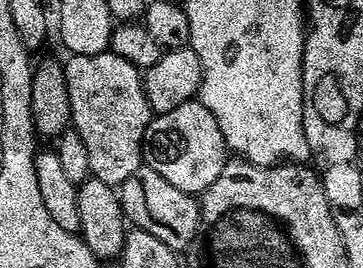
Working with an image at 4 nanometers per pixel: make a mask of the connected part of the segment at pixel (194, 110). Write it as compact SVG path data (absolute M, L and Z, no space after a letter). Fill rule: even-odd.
M199 98L178 105L166 113L156 115L148 123L144 134L143 166L149 167L158 177L166 177L174 189L182 189L187 195L199 197L222 173L226 162L226 148L222 129L214 121L214 113L202 105Z

